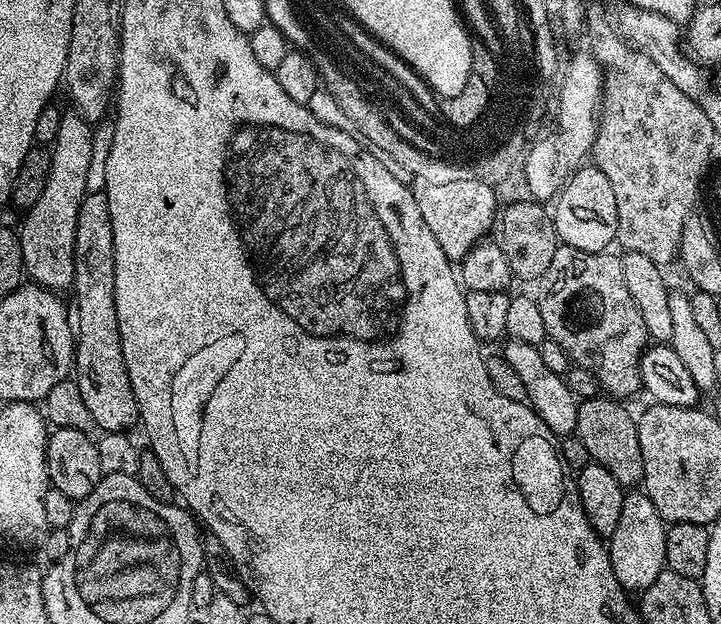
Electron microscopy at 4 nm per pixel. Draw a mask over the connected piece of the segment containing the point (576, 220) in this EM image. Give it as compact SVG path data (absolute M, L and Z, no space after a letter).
M595 166L577 168L557 195L555 223L560 244L569 244L587 252L611 249L618 230L618 202L614 202L610 178Z

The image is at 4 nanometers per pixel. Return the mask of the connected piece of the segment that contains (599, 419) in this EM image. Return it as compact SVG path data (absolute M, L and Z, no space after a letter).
M608 396L583 399L579 403L575 433L585 443L593 463L609 470L620 485L634 488L644 479L645 463L642 462L642 450L638 441L637 419L620 404L623 403Z

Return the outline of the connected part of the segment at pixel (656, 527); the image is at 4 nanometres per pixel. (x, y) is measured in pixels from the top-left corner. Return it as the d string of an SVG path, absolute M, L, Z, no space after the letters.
M632 490L622 502L622 518L618 518L618 530L607 541L610 566L614 566L614 578L629 594L646 591L650 582L666 570L666 521L658 514L654 502L643 490Z

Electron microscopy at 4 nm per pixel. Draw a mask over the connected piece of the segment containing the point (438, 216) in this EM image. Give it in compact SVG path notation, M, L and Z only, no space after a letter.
M425 181L413 183L411 189L412 196L418 202L418 211L426 226L430 226L430 234L438 238L438 246L442 246L449 260L463 261L466 253L484 240L480 232L487 228L492 213L491 192L484 185L444 183L443 187L433 187Z

